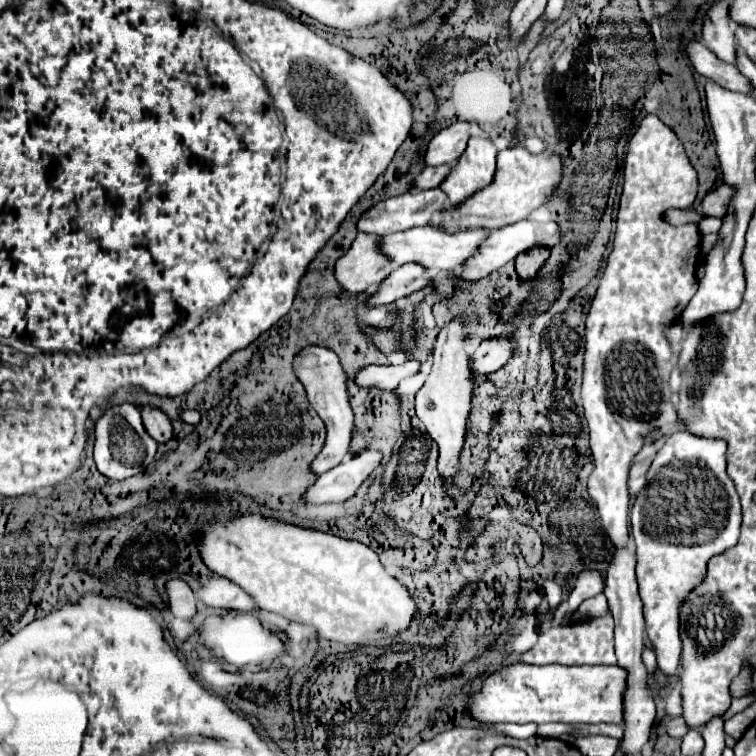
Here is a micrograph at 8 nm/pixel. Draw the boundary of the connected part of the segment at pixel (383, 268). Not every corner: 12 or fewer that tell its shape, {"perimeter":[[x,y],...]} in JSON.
{"perimeter":[[358,234],[336,260],[336,280],[348,294],[382,282],[392,264],[376,236]]}

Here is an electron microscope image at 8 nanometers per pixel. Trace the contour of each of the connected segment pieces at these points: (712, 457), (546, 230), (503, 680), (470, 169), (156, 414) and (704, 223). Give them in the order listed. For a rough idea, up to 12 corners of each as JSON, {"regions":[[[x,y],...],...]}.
{"regions":[[[666,438],[630,524],[658,668],[678,606],[738,542],[726,442]],[[516,222],[494,230],[458,270],[480,280],[534,246],[560,240],[556,222]],[[618,666],[488,674],[464,710],[484,722],[622,724]],[[470,136],[468,150],[440,182],[460,204],[492,182],[496,146]],[[142,406],[142,422],[156,442],[172,438],[170,418],[156,406]],[[716,217],[704,218],[699,222],[702,235],[716,233],[722,220]]]}

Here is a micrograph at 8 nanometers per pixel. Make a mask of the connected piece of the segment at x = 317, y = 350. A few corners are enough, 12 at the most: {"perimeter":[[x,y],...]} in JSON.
{"perimeter":[[304,346],[294,374],[328,438],[312,462],[322,474],[348,452],[352,408],[338,356]]}

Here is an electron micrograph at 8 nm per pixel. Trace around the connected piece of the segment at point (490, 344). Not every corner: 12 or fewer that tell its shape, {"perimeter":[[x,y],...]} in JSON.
{"perimeter":[[482,342],[472,354],[476,378],[510,358],[510,342]]}

